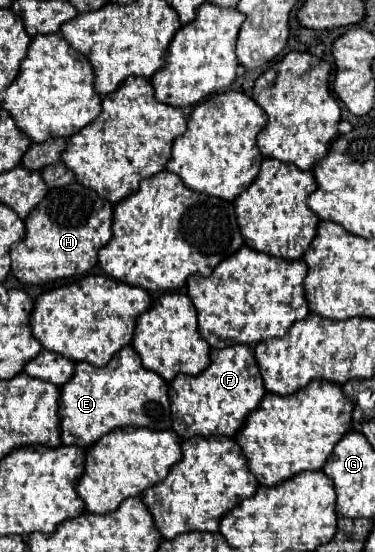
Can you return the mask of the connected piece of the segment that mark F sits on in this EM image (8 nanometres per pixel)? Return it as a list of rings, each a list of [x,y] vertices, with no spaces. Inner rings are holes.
[[[250,346],[214,348],[210,352],[210,366],[204,372],[196,376],[178,374],[169,383],[172,428],[182,440],[192,436],[234,436],[248,412],[260,406],[264,392],[266,388]]]

